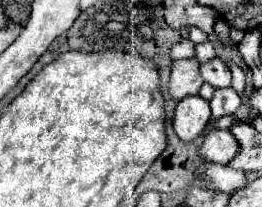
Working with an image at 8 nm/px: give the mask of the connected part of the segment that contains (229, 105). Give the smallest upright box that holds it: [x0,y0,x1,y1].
[205,87,241,131]

